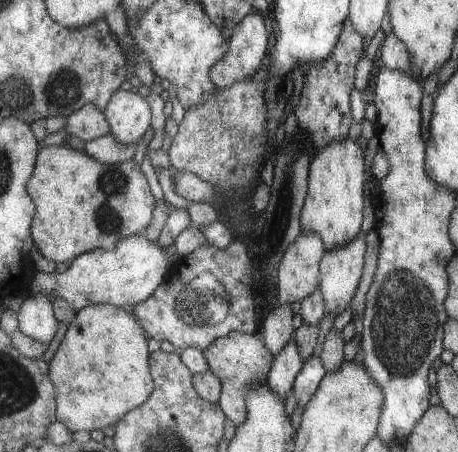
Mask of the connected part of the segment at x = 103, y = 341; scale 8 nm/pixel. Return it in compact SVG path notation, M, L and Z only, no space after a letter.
M107 303L80 308L49 361L56 389L56 420L71 432L114 425L153 390L144 329L131 311Z

